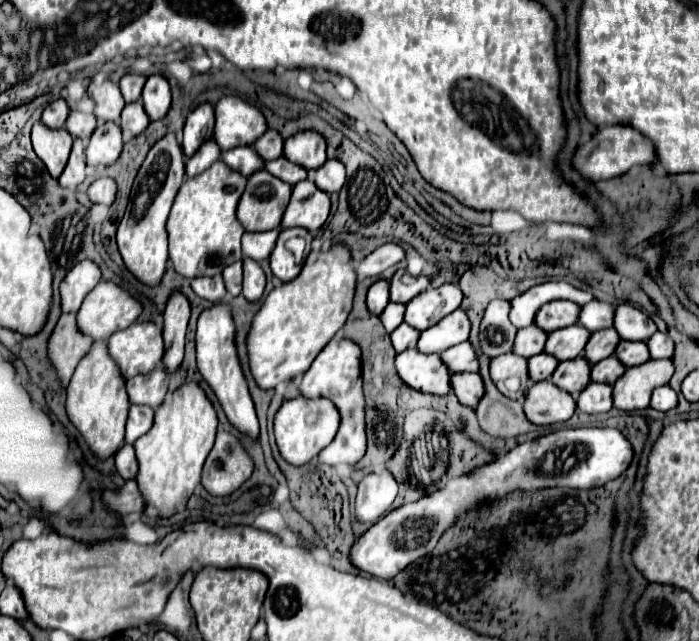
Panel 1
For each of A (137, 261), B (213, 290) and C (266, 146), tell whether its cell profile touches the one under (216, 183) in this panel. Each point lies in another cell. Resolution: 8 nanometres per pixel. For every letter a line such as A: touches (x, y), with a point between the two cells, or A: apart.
A: touches (166, 221)
B: touches (207, 275)
C: apart

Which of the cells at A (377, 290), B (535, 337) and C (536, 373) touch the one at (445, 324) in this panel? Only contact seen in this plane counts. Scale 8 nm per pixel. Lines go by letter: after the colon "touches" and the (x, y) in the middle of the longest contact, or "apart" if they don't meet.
A: apart
B: apart
C: apart

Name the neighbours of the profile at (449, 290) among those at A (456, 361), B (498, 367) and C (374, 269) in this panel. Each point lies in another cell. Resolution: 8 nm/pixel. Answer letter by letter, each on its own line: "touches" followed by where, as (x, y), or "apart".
A: apart
B: apart
C: apart

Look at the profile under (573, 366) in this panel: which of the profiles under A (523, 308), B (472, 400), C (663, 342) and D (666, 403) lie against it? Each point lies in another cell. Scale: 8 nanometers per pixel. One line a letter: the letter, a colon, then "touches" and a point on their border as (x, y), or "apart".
A: apart
B: apart
C: apart
D: apart

